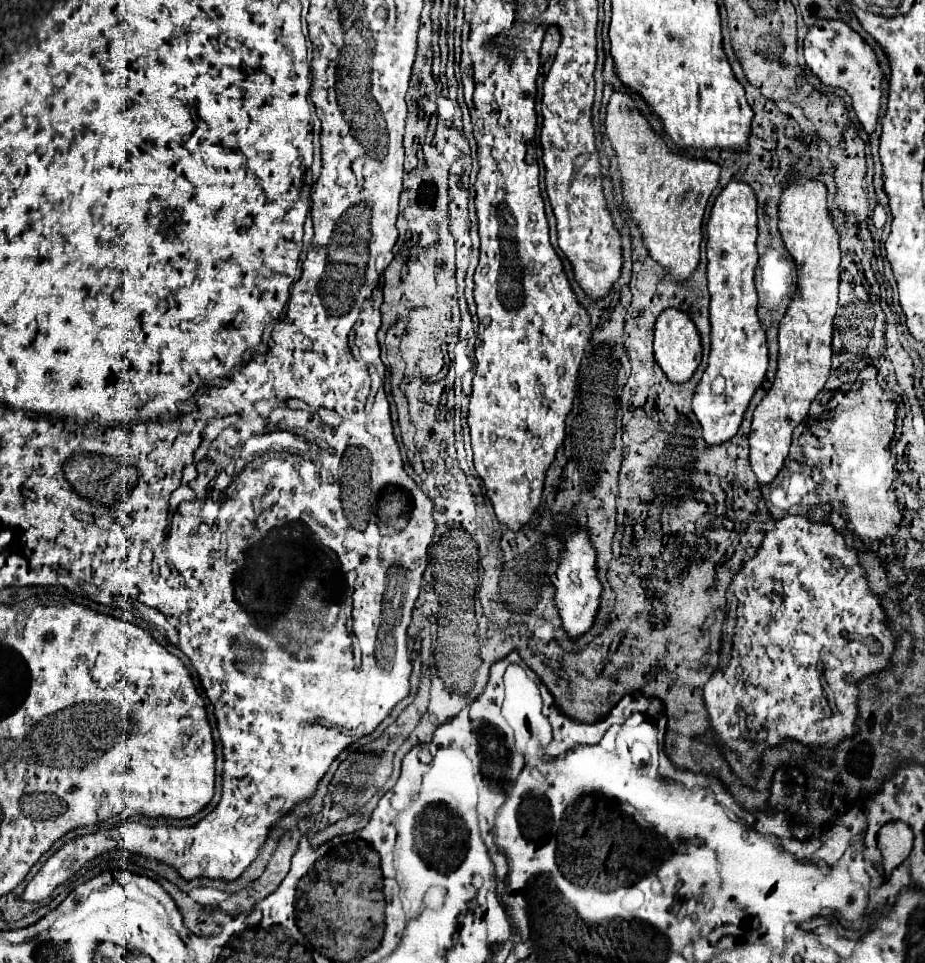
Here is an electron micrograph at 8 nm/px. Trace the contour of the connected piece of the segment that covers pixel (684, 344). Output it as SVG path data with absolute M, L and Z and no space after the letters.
M667 309L657 319L653 349L655 349L657 365L663 369L667 379L673 381L673 383L689 381L693 377L695 369L699 367L699 361L701 361L701 339L699 339L699 333L697 333L693 321L685 313L677 311L677 309Z

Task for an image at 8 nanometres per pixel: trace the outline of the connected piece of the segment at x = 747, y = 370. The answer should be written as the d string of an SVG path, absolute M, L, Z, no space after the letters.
M733 181L715 199L707 223L707 279L709 279L709 319L711 353L709 367L693 395L693 413L703 427L709 445L729 441L743 421L753 393L765 379L769 357L765 331L757 319L757 291L753 275L757 269L757 199L747 183Z

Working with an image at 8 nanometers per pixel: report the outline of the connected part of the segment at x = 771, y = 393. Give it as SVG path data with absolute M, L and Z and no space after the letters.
M791 179L779 203L779 231L797 265L797 293L779 323L779 369L775 381L753 413L749 435L751 467L761 485L771 483L785 465L793 429L805 419L811 401L823 389L831 369L831 335L837 313L839 239L827 209L827 189L813 179Z

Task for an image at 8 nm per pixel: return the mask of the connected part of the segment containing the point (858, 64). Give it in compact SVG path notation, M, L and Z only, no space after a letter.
M819 19L815 25L809 27L807 37L803 41L803 51L805 51L805 61L811 73L821 79L825 87L835 87L847 91L851 97L853 109L857 113L857 119L863 129L871 135L875 131L879 111L881 111L881 87L883 87L883 71L877 61L877 53L873 47L861 39L857 31L853 31L845 21L829 21L829 19Z

